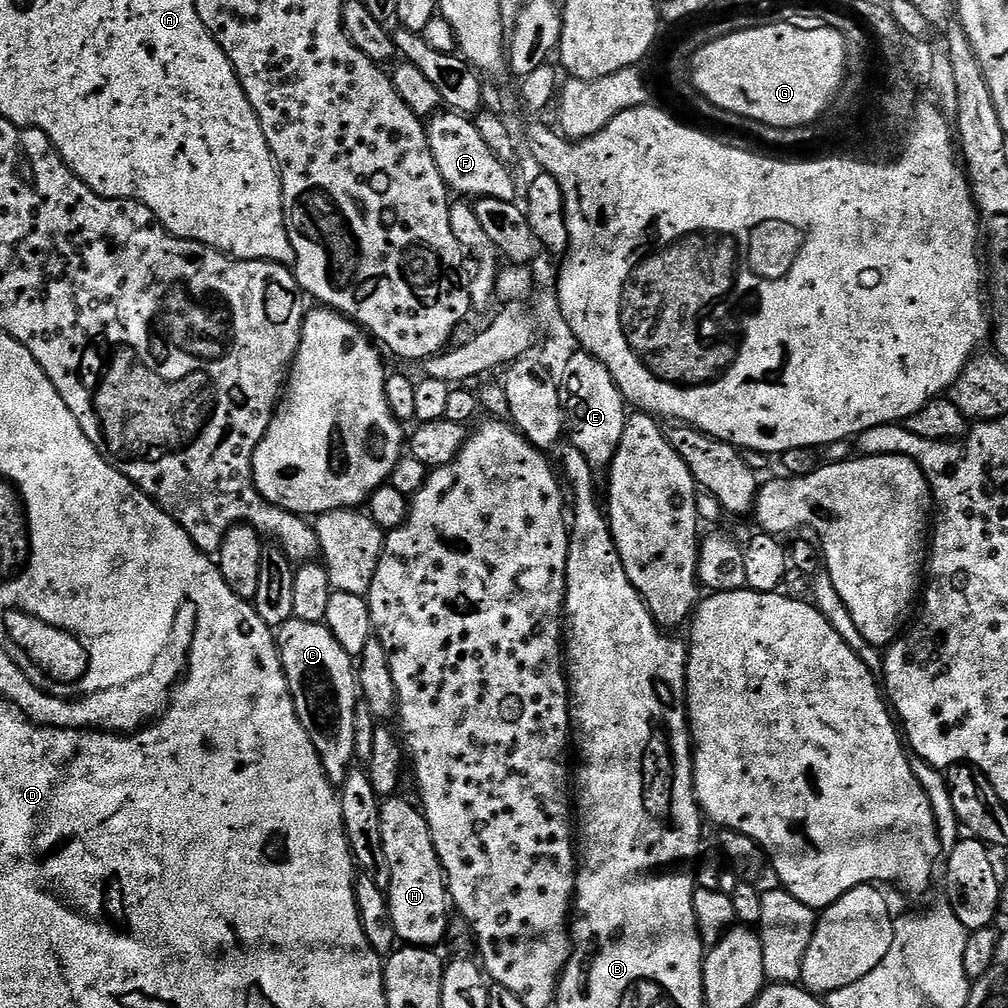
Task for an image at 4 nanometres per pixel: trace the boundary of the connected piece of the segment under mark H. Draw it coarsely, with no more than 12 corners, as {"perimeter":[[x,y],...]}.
{"perimeter":[[380,806],[397,941],[448,934],[448,886],[423,811]]}

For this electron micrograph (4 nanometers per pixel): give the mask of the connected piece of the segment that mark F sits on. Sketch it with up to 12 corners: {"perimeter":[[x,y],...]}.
{"perimeter":[[441,110],[428,145],[464,198],[515,201],[516,184],[467,115]]}

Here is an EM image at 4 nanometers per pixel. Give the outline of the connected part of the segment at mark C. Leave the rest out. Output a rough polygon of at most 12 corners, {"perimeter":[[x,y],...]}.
{"perimeter":[[325,623],[275,637],[329,782],[356,760],[358,668]]}

